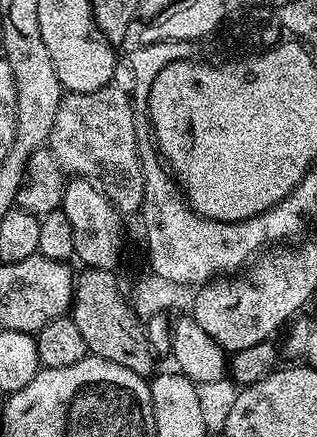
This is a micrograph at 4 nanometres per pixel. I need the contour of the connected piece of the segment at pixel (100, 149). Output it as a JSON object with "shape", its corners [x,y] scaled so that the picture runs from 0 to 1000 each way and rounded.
{"shape":[[[331,183],[284,206],[192,204],[132,339],[174,371],[205,419],[287,416],[360,485],[420,503],[451,501],[467,485],[454,432],[457,346],[442,334],[448,318],[423,293],[413,213]]]}

